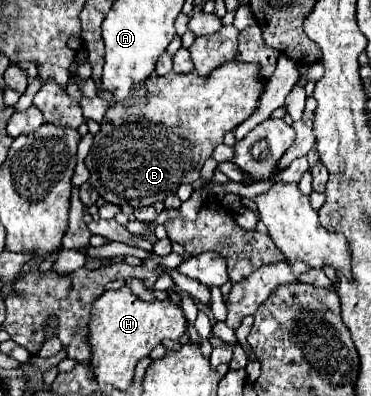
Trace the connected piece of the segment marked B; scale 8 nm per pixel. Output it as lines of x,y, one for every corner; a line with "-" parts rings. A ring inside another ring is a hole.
227,62
219,66
209,76
199,76
195,72
149,78
147,96
133,98
133,102
125,102
125,106
111,106
101,122
99,134
95,134
95,142
85,158
85,164
91,172
89,182
97,188
99,196
113,204
131,204
133,208
149,206
155,202
163,202
169,194
175,194
181,184
193,184
199,180
199,170
203,162
211,158
215,146
223,142
225,132
237,128
245,122
259,106
259,96
263,92
263,82
259,78
257,64
243,62

